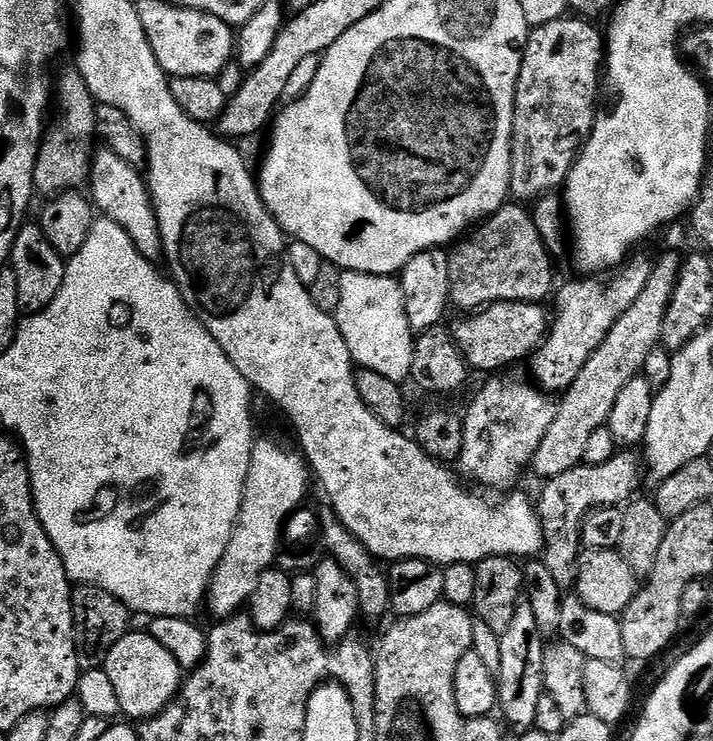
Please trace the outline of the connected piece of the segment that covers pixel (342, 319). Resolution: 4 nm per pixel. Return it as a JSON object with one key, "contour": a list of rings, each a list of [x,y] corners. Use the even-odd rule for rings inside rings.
{"contour":[[[341,271],[342,298],[335,310],[336,325],[357,369],[365,368],[403,385],[412,375],[414,333],[406,318],[406,302],[396,276]]]}

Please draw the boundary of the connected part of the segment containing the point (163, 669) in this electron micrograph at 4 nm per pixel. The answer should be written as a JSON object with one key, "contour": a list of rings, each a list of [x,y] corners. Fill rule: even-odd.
{"contour":[[[130,630],[118,638],[110,654],[106,654],[102,667],[118,694],[120,711],[125,717],[129,716],[129,721],[143,722],[157,716],[180,693],[182,669],[178,662],[174,662],[174,654],[170,654],[170,650],[166,650],[166,646],[162,646],[162,642],[158,642],[147,630]]]}

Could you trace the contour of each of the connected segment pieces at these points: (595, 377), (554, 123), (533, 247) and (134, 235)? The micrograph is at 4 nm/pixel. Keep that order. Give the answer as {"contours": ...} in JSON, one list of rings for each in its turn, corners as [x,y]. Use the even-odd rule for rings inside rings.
{"contours":[[[[668,252],[661,260],[657,259],[653,263],[650,279],[646,281],[642,294],[638,294],[634,306],[630,306],[630,310],[626,310],[622,318],[614,322],[602,346],[594,350],[586,366],[582,366],[582,374],[574,378],[574,386],[563,393],[554,422],[550,425],[550,430],[546,430],[546,438],[542,438],[530,465],[531,471],[536,471],[540,478],[549,480],[584,463],[586,446],[594,430],[607,425],[610,410],[614,410],[614,401],[618,394],[622,394],[622,386],[641,375],[647,355],[660,344],[662,322],[676,289],[681,263],[681,253],[676,252]]],[[[561,18],[554,22],[546,22],[542,26],[532,28],[528,34],[528,41],[524,47],[524,57],[522,58],[522,70],[518,74],[518,86],[516,87],[516,97],[514,98],[514,122],[512,123],[512,169],[510,170],[510,182],[512,183],[510,192],[513,197],[519,198],[521,201],[535,201],[537,198],[555,193],[557,190],[565,187],[568,175],[571,174],[573,166],[576,165],[576,158],[580,154],[588,135],[592,132],[592,127],[596,121],[596,113],[598,111],[598,103],[596,99],[602,96],[602,69],[606,64],[606,40],[600,32],[595,28],[595,23],[589,22],[584,18],[572,18],[576,20],[568,20],[569,18]]],[[[516,202],[505,203],[451,249],[448,257],[452,291],[450,300],[455,307],[457,304],[460,308],[468,308],[464,310],[479,310],[498,302],[538,304],[553,295],[553,253],[542,242],[542,234],[538,234],[531,211],[519,203],[512,203]]],[[[109,150],[97,151],[92,158],[92,175],[90,177],[90,199],[95,211],[105,220],[112,220],[126,234],[130,234],[130,242],[138,246],[142,255],[153,262],[161,259],[164,242],[160,237],[160,227],[156,211],[152,205],[152,194],[148,191],[145,177],[141,169],[129,162],[124,162],[118,155]]]]}

